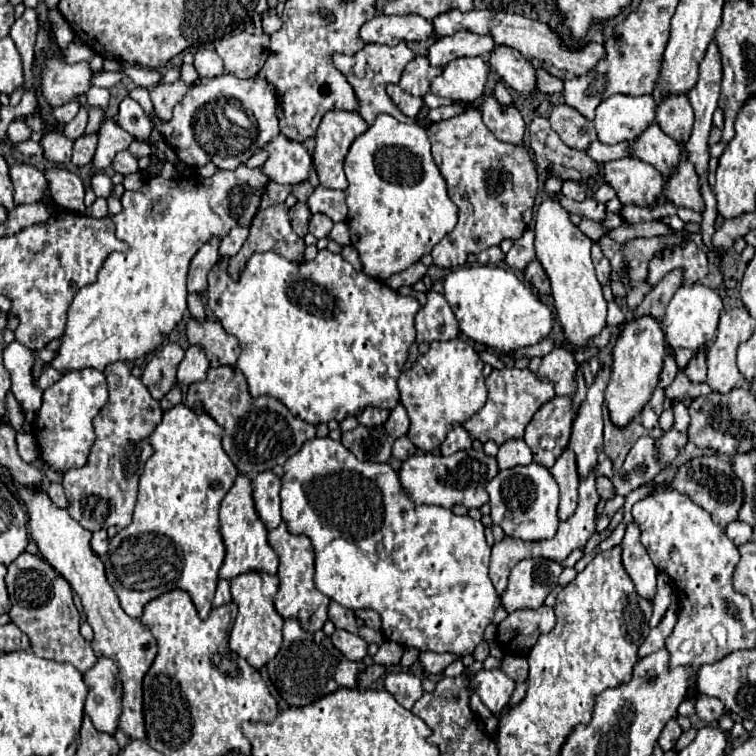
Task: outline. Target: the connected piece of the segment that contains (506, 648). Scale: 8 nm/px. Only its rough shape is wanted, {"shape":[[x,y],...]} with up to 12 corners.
{"shape":[[552,607],[510,613],[496,633],[504,655],[528,655],[556,625]]}

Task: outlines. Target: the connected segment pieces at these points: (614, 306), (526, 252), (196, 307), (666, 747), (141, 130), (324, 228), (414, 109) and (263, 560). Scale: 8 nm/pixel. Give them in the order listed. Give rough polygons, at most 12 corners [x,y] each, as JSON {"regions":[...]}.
{"regions":[[[608,302],[607,325],[619,326],[625,320],[621,307]],[[534,231],[514,241],[504,261],[524,271],[534,255]],[[188,297],[188,311],[196,321],[206,319],[202,297]],[[670,719],[660,733],[662,751],[672,751],[682,727]],[[134,99],[120,103],[116,121],[132,137],[149,139],[155,127]],[[322,213],[312,215],[310,233],[316,239],[328,237],[332,219]],[[390,85],[388,95],[398,109],[416,117],[424,107],[422,97],[406,93],[400,85]],[[238,475],[220,503],[222,579],[276,573],[252,481]]]}

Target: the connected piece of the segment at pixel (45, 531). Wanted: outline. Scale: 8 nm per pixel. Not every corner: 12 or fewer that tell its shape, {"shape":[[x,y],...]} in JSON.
{"shape":[[18,487],[40,553],[82,599],[96,657],[120,669],[118,727],[146,741],[142,679],[158,645],[122,611],[92,533]]}

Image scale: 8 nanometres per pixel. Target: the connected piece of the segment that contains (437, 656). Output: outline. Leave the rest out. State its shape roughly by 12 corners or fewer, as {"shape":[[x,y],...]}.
{"shape":[[420,653],[426,673],[444,673],[454,653]]}

